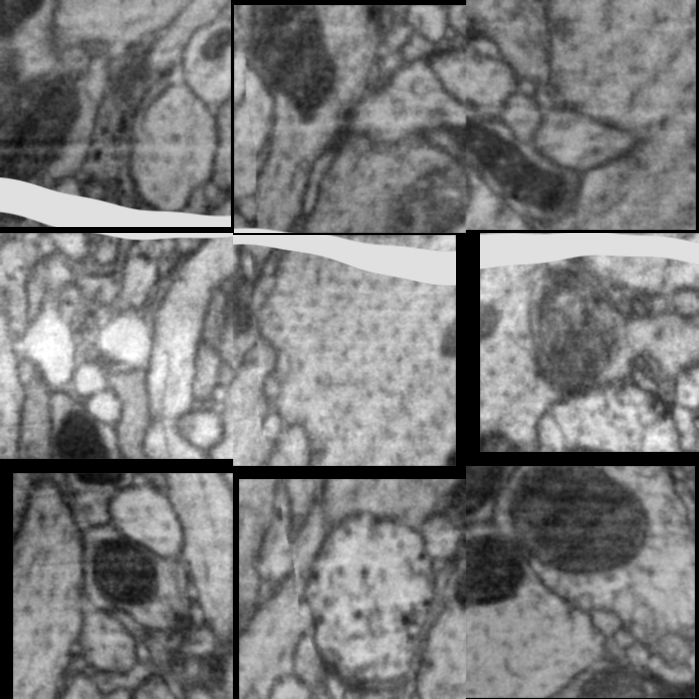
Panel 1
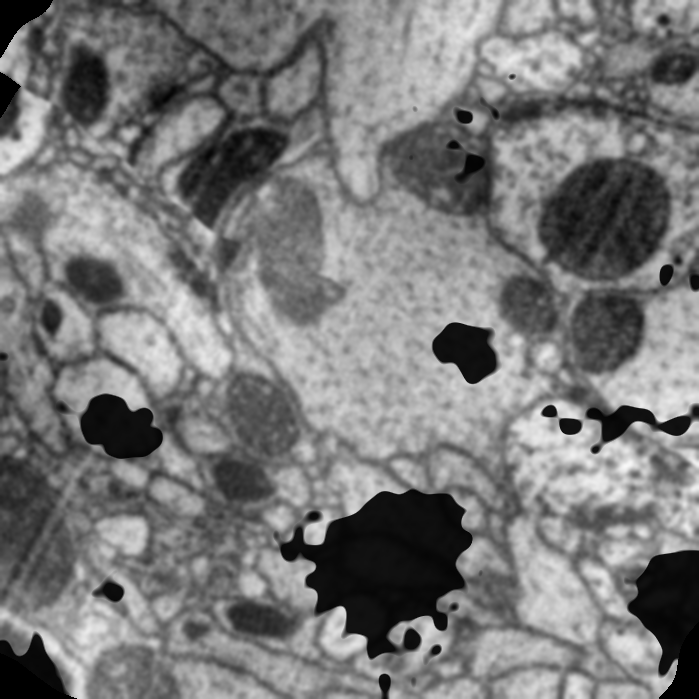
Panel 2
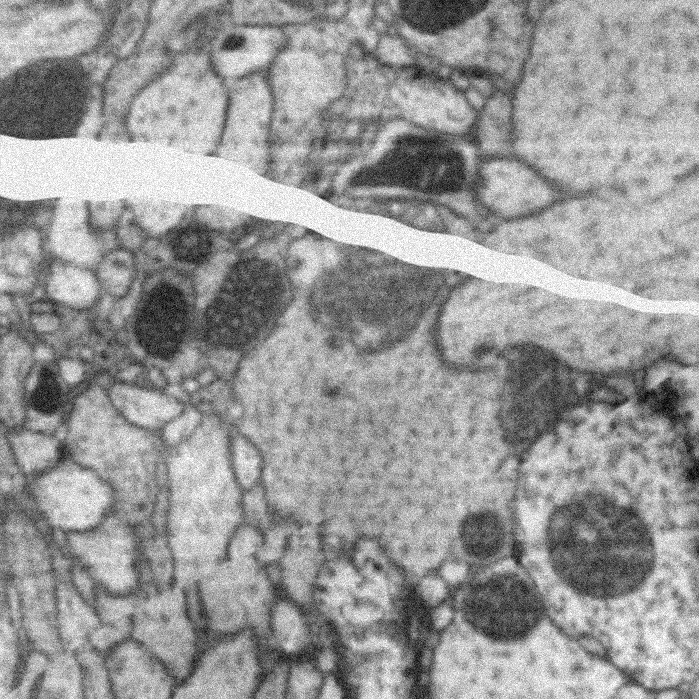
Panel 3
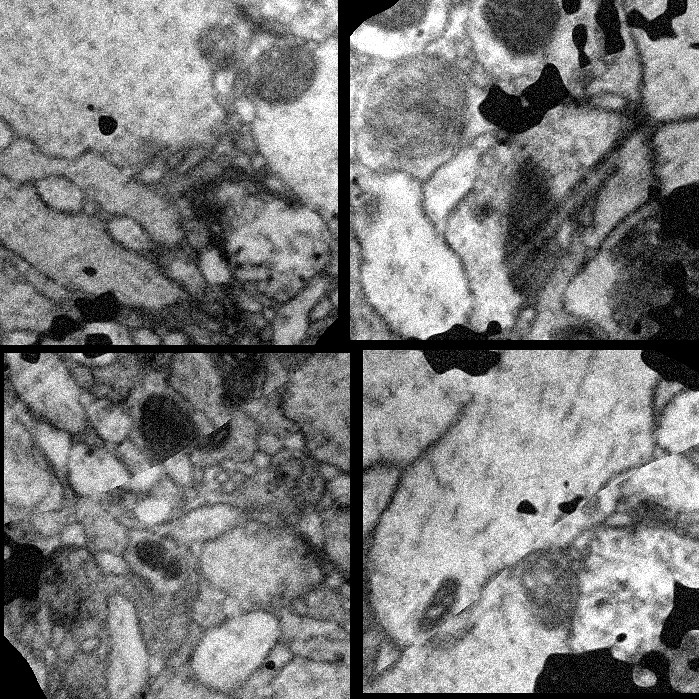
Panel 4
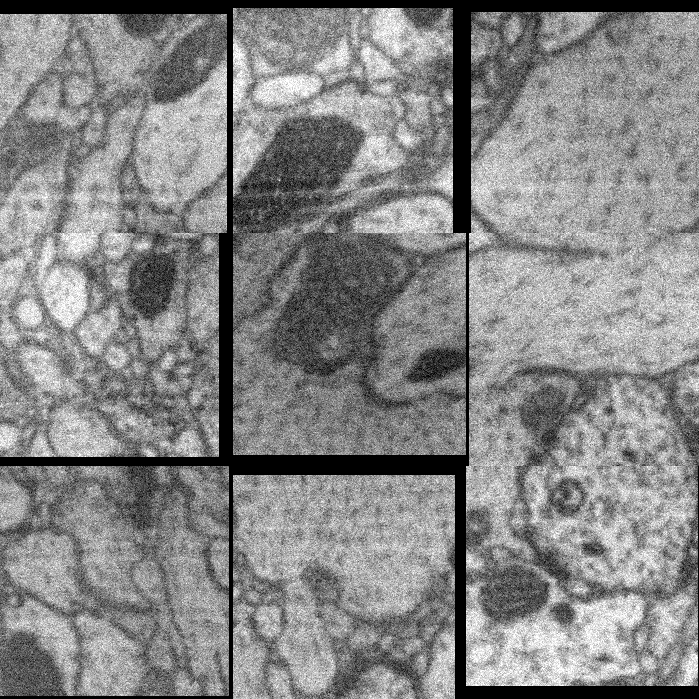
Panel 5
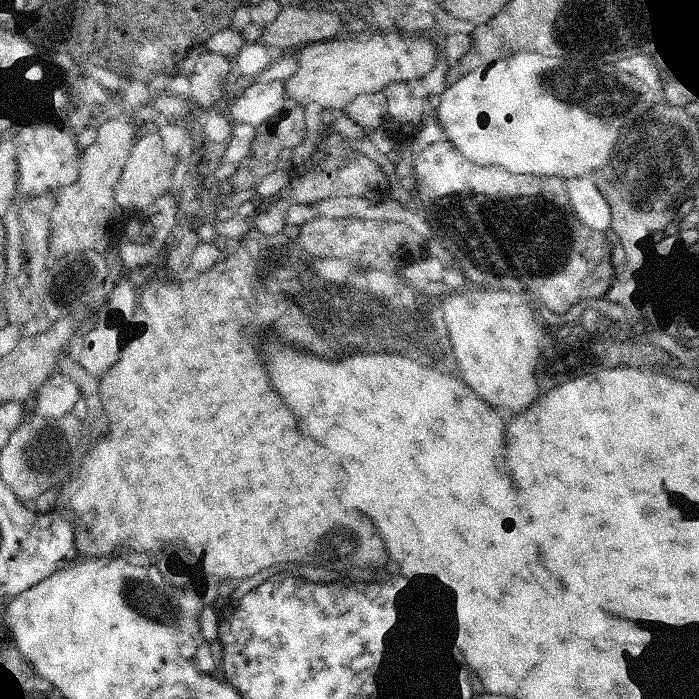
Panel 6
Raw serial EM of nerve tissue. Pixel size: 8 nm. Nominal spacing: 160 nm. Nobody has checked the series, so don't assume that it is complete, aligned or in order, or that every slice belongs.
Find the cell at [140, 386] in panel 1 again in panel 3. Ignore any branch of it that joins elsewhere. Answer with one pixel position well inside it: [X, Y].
[98, 436]

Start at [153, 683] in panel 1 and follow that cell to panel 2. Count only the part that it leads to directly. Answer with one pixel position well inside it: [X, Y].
[530, 696]

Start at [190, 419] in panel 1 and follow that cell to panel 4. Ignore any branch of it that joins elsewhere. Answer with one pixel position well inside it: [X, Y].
[204, 524]

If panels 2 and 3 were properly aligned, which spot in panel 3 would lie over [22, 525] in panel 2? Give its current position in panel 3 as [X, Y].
[27, 117]

